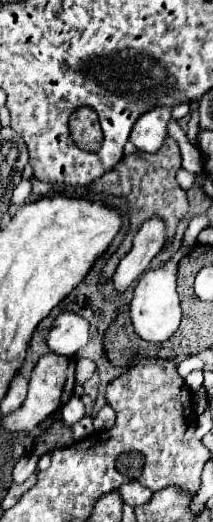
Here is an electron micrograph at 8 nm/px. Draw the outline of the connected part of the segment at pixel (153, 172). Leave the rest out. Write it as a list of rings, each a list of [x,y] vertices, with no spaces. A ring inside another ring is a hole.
[[[166,138],[162,148],[156,154],[146,154],[146,152],[134,152],[130,156],[124,156],[114,170],[108,170],[108,186],[106,186],[106,194],[114,194],[114,196],[124,196],[128,206],[130,206],[130,226],[132,230],[126,234],[122,246],[118,248],[118,252],[108,260],[108,264],[104,266],[104,280],[110,280],[118,262],[124,258],[124,254],[132,248],[132,238],[136,234],[136,230],[142,226],[144,220],[148,220],[150,216],[158,214],[166,220],[166,246],[170,246],[174,230],[178,226],[178,222],[182,220],[182,216],[188,212],[188,200],[186,200],[186,192],[178,186],[176,182],[176,172],[182,168],[182,156],[180,156],[180,148],[178,142],[174,138]]]

